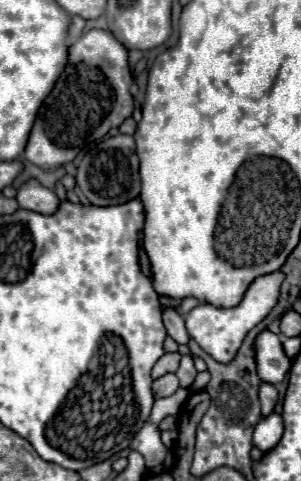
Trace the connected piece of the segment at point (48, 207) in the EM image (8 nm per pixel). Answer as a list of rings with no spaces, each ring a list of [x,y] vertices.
[[[28,181],[18,189],[16,201],[22,209],[40,213],[40,215],[52,215],[60,207],[60,199],[54,191],[42,187],[38,181]]]

